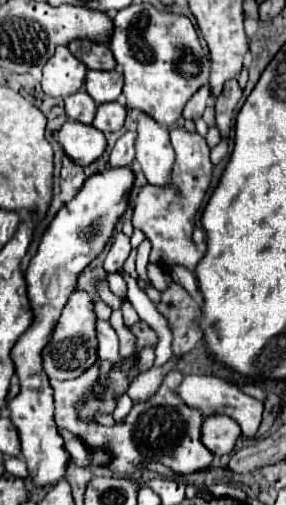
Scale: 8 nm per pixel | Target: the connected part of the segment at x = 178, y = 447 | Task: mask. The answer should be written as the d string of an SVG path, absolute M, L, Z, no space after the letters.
M91 366L83 376L75 380L51 380L53 386L53 404L55 404L55 424L59 428L67 428L79 438L83 438L85 444L93 448L107 446L107 450L113 454L111 460L111 470L117 476L133 476L133 472L141 472L141 462L143 460L159 460L171 470L179 474L193 474L197 470L203 470L211 464L213 454L201 444L201 422L203 416L199 416L199 410L191 410L187 404L179 402L179 396L173 392L175 386L183 380L183 374L179 372L169 372L165 376L163 386L159 392L145 404L135 404L131 414L123 424L115 424L113 428L107 426L95 426L87 424L79 418L77 412L77 402L83 400L83 394L89 390L89 386L97 380L97 366Z

